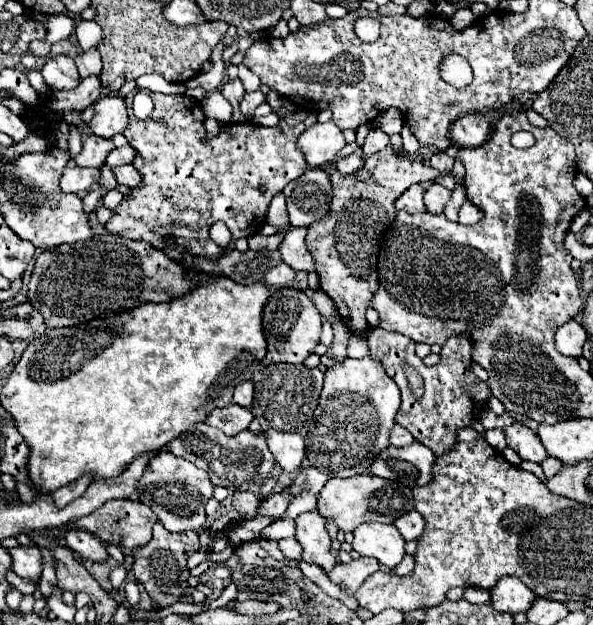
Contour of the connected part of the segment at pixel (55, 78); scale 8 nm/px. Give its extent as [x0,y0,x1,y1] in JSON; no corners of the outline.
[41,54,79,90]

